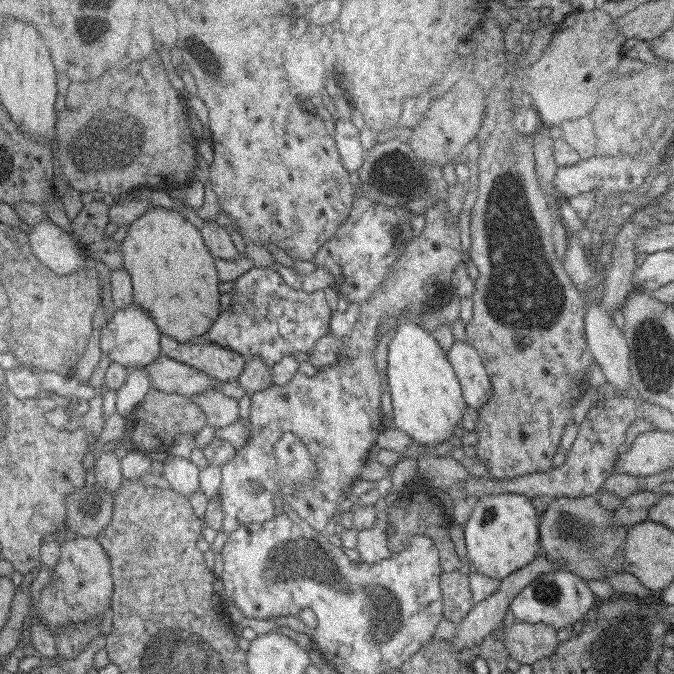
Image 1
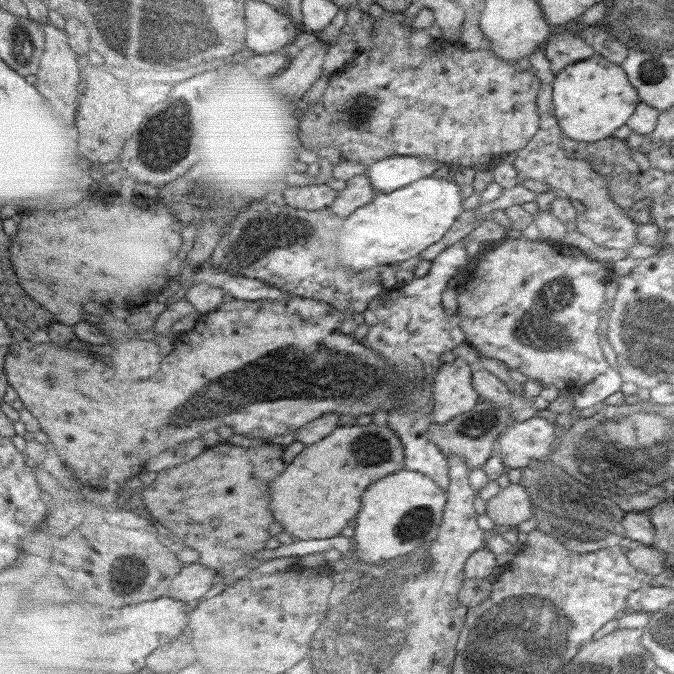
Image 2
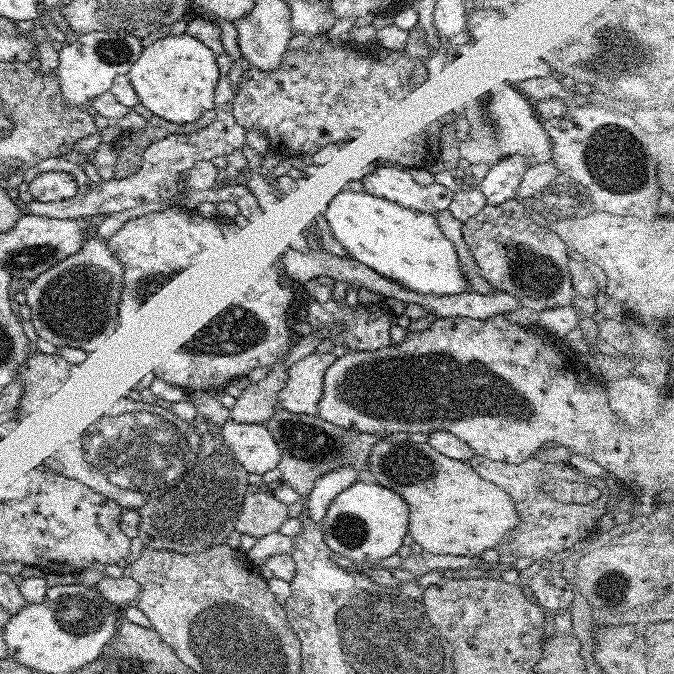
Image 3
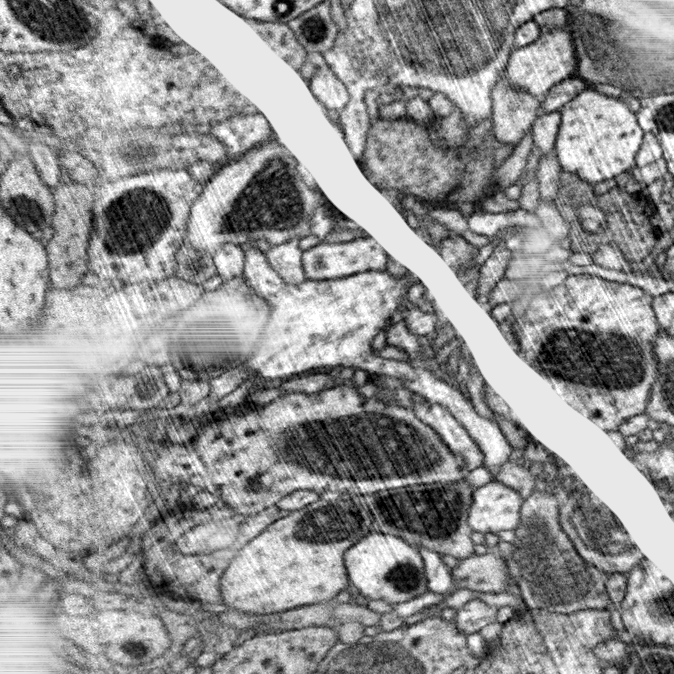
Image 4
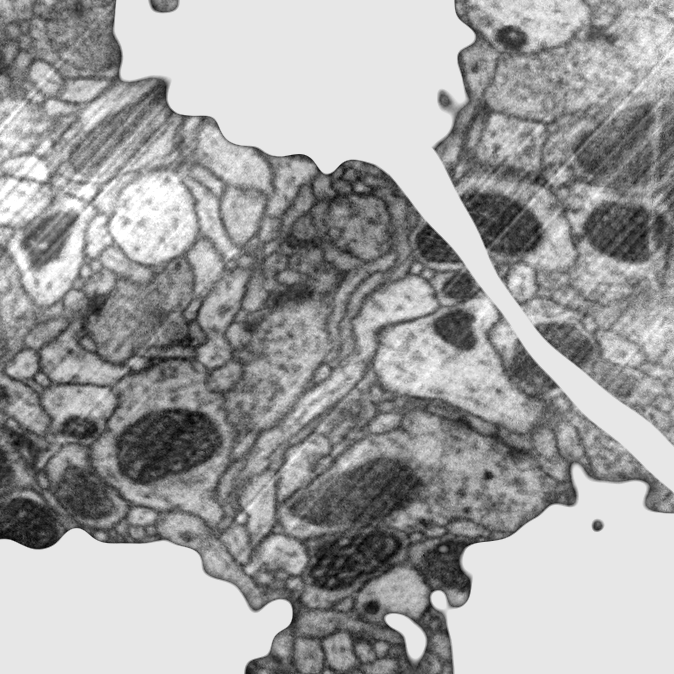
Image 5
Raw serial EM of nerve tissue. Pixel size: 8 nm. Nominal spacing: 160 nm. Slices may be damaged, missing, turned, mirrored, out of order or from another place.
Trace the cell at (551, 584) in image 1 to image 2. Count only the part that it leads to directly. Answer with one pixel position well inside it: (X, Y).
(664, 82)

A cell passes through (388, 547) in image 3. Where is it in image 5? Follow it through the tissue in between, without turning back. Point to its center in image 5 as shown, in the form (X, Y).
(400, 597)

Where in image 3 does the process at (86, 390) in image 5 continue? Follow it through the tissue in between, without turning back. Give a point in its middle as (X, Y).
(34, 244)

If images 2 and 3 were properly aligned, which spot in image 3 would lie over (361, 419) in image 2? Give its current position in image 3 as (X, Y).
(409, 433)

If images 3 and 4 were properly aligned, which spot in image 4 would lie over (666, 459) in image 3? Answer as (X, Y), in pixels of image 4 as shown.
(85, 512)

